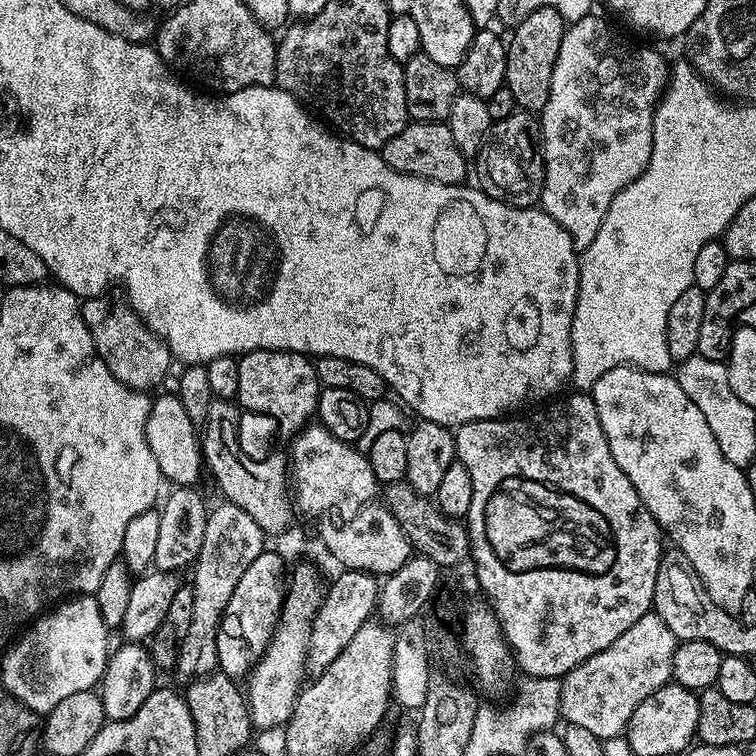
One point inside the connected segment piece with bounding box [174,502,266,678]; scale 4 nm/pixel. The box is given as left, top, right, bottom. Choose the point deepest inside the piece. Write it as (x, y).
(233, 539)

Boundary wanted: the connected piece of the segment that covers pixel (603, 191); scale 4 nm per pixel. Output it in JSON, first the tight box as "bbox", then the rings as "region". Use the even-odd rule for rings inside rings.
{"bbox":[538,14,670,250],"region":[[[589,14],[580,20],[569,23],[565,27],[562,46],[558,52],[558,62],[554,66],[552,93],[546,102],[546,106],[538,113],[540,146],[544,150],[544,185],[540,191],[538,204],[546,214],[550,214],[550,218],[554,222],[558,222],[558,226],[562,226],[562,230],[566,230],[566,234],[572,239],[573,245],[580,250],[588,248],[590,242],[594,242],[594,238],[610,210],[610,202],[614,202],[614,198],[618,193],[626,186],[634,183],[646,170],[652,153],[652,127],[654,126],[656,106],[660,103],[660,98],[668,87],[668,77],[670,75],[670,64],[667,64],[654,49],[643,48],[640,44],[631,44],[630,41],[623,40],[602,17],[596,15]]]}

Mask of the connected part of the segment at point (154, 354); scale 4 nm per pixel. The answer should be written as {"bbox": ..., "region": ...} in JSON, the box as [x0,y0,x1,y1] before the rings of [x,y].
{"bbox":[80,295,174,393],"region":[[[111,295],[87,297],[81,303],[80,313],[86,322],[86,330],[94,340],[96,353],[110,370],[110,374],[135,392],[151,393],[168,376],[168,367],[174,364],[172,351],[140,321],[140,315],[132,309],[127,299],[111,300]]]}

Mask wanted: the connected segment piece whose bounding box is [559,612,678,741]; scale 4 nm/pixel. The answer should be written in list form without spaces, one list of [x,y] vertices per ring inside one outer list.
[[[656,613],[643,615],[606,650],[592,655],[561,677],[561,719],[571,726],[587,728],[602,741],[621,735],[638,705],[671,681],[677,643],[676,636]]]

